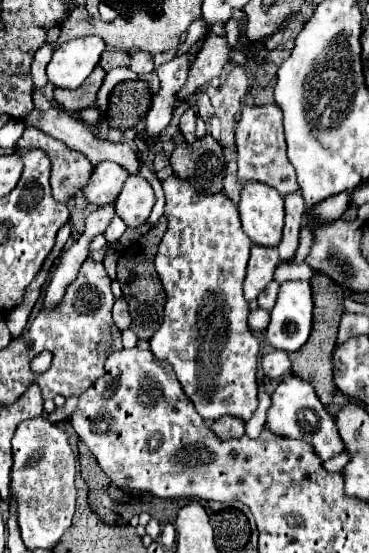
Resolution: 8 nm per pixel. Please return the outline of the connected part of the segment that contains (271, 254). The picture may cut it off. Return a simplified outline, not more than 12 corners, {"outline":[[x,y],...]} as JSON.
{"outline":[[252,246],[244,298],[252,302],[272,282],[276,248]]}

